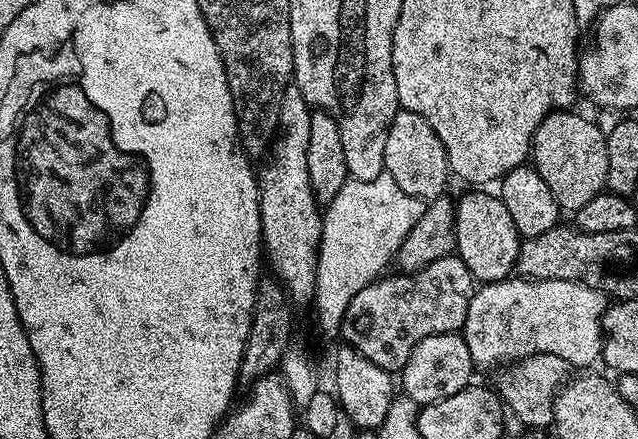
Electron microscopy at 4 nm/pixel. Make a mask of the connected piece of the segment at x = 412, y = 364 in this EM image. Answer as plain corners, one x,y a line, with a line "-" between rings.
462,332
429,335
421,339
417,347
413,347
409,359
404,363
401,370
401,389
416,405
432,405
441,399
449,399
449,395
457,395
457,391
467,388
473,381
471,373
475,372
476,367
469,355
469,347

